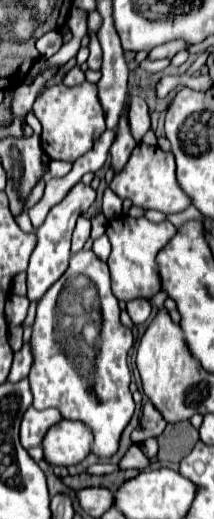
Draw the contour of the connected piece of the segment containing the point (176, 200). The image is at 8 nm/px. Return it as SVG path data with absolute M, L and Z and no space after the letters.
M140 142L126 166L114 174L110 188L120 196L120 198L130 198L134 206L138 208L154 208L160 210L164 214L174 214L174 212L182 212L184 208L190 206L188 198L184 196L184 192L180 190L180 186L176 184L176 166L174 166L174 156L172 152L162 152L158 146L148 146L144 142Z

